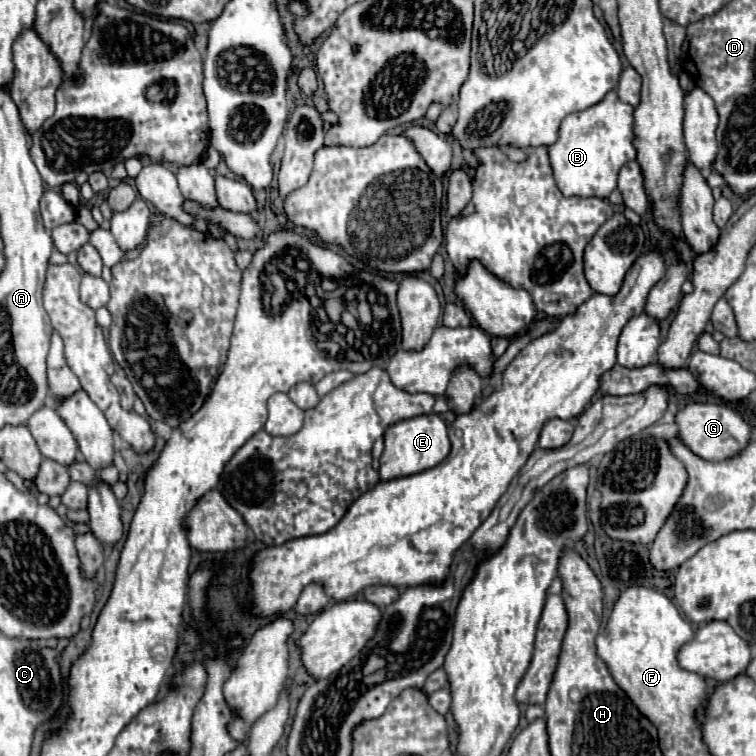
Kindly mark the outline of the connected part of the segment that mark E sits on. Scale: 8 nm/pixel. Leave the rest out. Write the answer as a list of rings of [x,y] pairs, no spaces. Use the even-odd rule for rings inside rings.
[[[418,415],[412,419],[404,419],[394,423],[390,429],[384,433],[384,453],[380,457],[380,479],[390,481],[406,475],[416,475],[428,467],[434,467],[442,463],[448,453],[450,453],[450,439],[448,439],[448,429],[446,423],[436,415]]]

